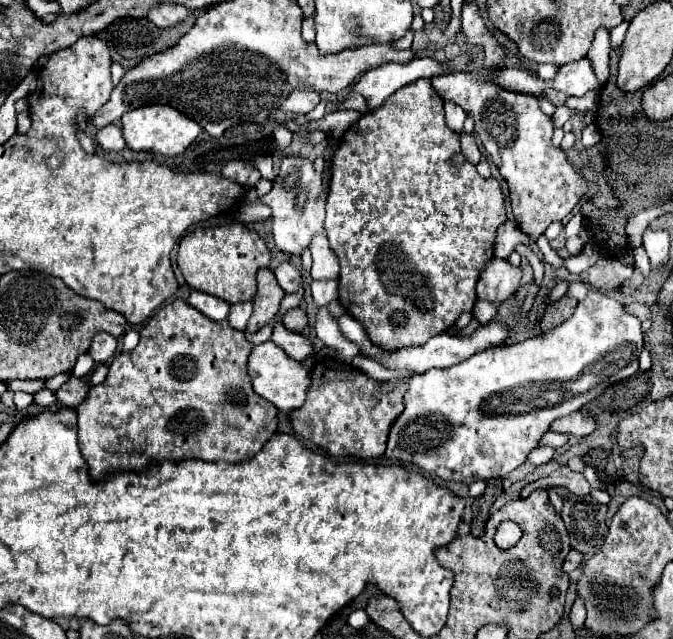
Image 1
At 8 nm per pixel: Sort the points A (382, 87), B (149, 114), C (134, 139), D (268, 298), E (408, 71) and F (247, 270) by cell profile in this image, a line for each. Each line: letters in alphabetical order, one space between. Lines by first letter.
A E
B C
D
F

